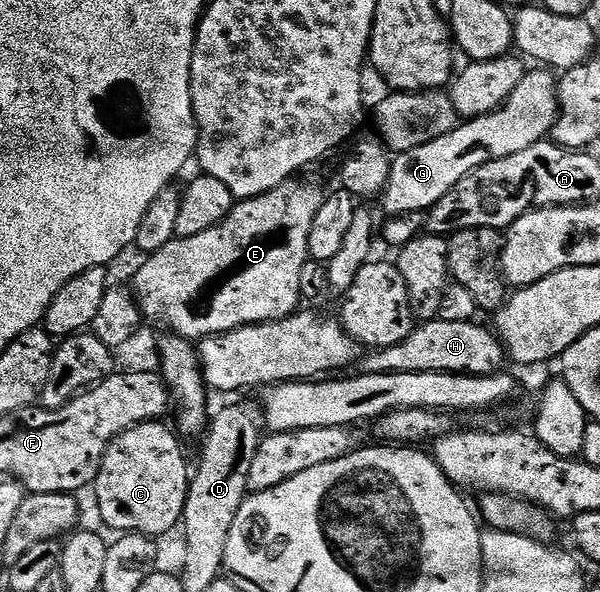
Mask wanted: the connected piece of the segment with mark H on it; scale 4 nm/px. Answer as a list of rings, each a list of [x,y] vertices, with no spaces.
[[[437,319],[419,324],[404,343],[367,352],[360,361],[361,372],[467,373],[469,377],[489,377],[503,368],[504,350],[497,336],[478,324],[474,321],[448,323]]]

